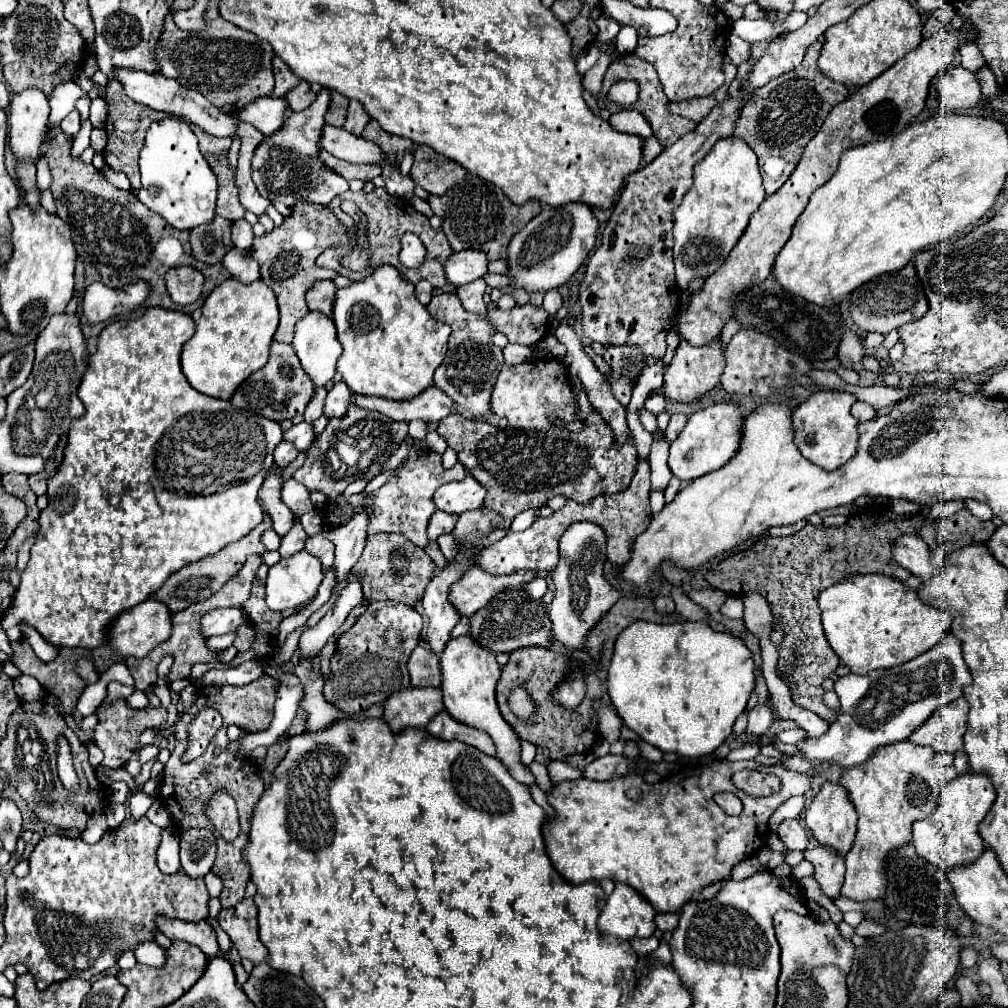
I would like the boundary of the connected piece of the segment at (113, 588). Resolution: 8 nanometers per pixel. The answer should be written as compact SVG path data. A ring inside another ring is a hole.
M148 307L136 319L114 321L106 325L98 335L98 351L88 355L86 359L88 367L78 387L78 397L84 403L86 411L82 417L76 417L72 421L62 465L58 473L48 481L48 507L40 513L38 539L30 549L30 561L26 569L20 573L20 585L16 589L14 601L6 609L2 621L4 629L24 621L30 627L34 627L48 643L58 647L86 647L86 649L102 647L106 645L106 629L118 613L146 601L150 593L158 591L162 583L178 569L196 563L204 557L216 555L222 547L246 537L256 525L262 523L264 513L256 495L264 483L266 471L274 463L272 453L276 445L282 441L282 427L276 421L270 421L262 415L254 415L252 411L236 409L230 401L202 397L202 393L190 389L190 383L186 381L180 369L180 351L186 339L190 339L192 335L194 335L194 319L188 313L164 307Z

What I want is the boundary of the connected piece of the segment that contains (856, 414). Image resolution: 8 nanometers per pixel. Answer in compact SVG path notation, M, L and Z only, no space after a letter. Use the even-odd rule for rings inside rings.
M856 401L856 403L852 405L850 413L852 413L852 417L858 419L858 421L870 421L870 419L874 419L874 417L878 415L878 411L876 411L872 405L864 403L864 401Z

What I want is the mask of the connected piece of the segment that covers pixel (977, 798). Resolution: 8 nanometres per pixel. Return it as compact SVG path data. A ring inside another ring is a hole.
M968 769L964 775L958 775L940 793L940 801L934 813L922 821L914 821L912 843L916 847L916 853L922 859L938 865L940 869L952 869L976 861L984 851L984 841L978 835L978 825L986 817L994 801L996 791L986 773L982 775Z

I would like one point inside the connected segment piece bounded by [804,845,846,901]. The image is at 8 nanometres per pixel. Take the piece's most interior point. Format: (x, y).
(828, 868)

